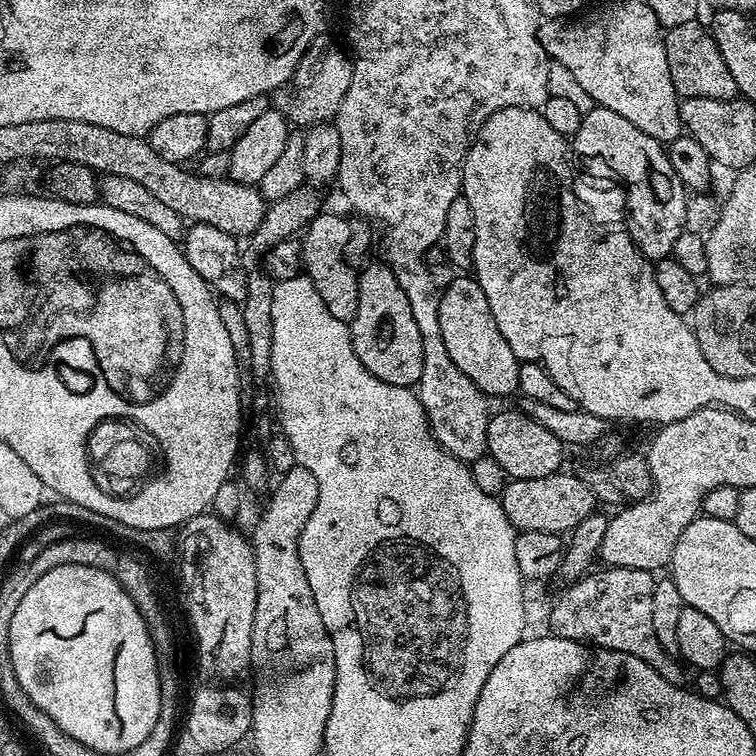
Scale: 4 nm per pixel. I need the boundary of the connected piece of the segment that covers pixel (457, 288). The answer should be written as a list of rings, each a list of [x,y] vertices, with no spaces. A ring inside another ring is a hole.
[[[460,274],[440,293],[438,306],[438,326],[442,330],[442,342],[454,361],[454,366],[478,386],[485,396],[515,397],[520,390],[521,361],[510,350],[510,344],[502,336],[491,314],[490,305],[483,293],[482,286],[471,275]]]

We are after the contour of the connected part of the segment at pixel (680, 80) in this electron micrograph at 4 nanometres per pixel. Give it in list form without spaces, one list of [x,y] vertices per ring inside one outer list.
[[[691,20],[682,22],[682,26],[667,29],[664,32],[664,49],[677,97],[737,99],[734,78],[730,78],[730,70],[726,70],[726,62],[722,62],[722,54],[714,42],[711,31],[705,25],[703,28],[700,22]]]

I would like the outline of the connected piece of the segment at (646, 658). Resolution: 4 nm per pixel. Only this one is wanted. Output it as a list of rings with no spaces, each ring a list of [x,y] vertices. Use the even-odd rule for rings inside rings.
[[[601,567],[601,572],[592,570],[587,575],[569,583],[564,589],[565,592],[552,604],[552,609],[548,612],[547,631],[558,638],[567,640],[579,640],[581,644],[595,646],[597,648],[609,648],[612,652],[622,654],[634,654],[634,658],[642,658],[646,666],[658,670],[662,678],[671,684],[683,685],[684,672],[686,668],[677,657],[671,656],[658,642],[654,634],[654,586],[657,577],[646,570],[634,570],[633,568],[610,568]]]

